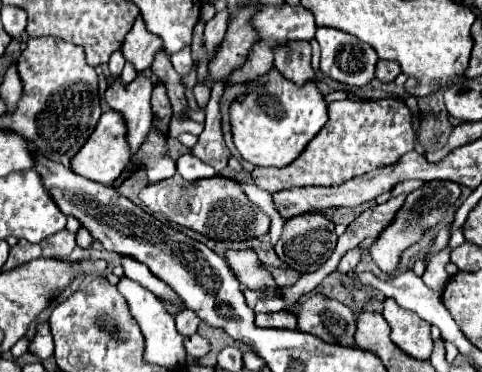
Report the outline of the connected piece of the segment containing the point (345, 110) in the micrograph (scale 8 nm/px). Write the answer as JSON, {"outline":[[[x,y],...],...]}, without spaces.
{"outline":[[[402,98],[380,100],[340,100],[328,104],[330,120],[306,146],[304,154],[282,168],[254,168],[252,180],[258,188],[276,194],[298,186],[340,186],[346,180],[394,164],[406,152],[414,150],[418,130],[412,124],[412,110]]]}

